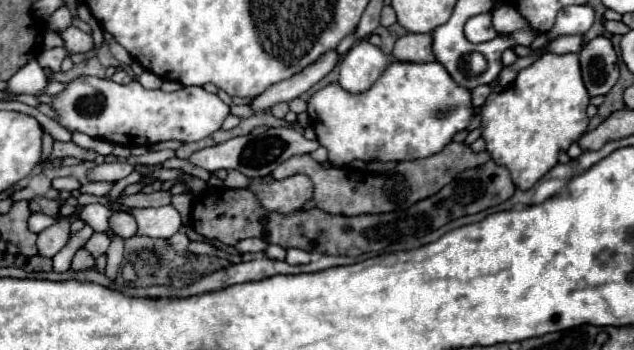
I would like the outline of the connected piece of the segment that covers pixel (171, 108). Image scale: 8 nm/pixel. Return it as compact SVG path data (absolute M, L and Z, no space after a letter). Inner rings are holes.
M79 77L69 83L69 87L59 93L51 103L59 117L57 121L69 131L81 131L89 137L111 141L115 145L153 145L159 141L199 141L215 133L223 119L229 115L229 105L225 105L215 93L203 87L183 87L175 93L165 93L161 89L149 91L131 81L129 85L117 85L111 79L99 77Z

